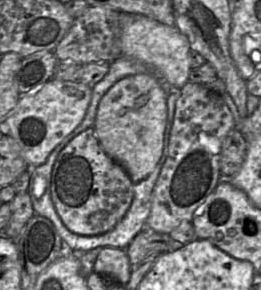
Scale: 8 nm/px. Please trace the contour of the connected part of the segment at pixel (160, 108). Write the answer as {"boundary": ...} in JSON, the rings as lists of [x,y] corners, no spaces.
{"boundary":[[[139,73],[119,80],[101,98],[94,123],[103,150],[119,163],[133,183],[145,179],[159,162],[167,124],[167,93],[150,74]]]}

